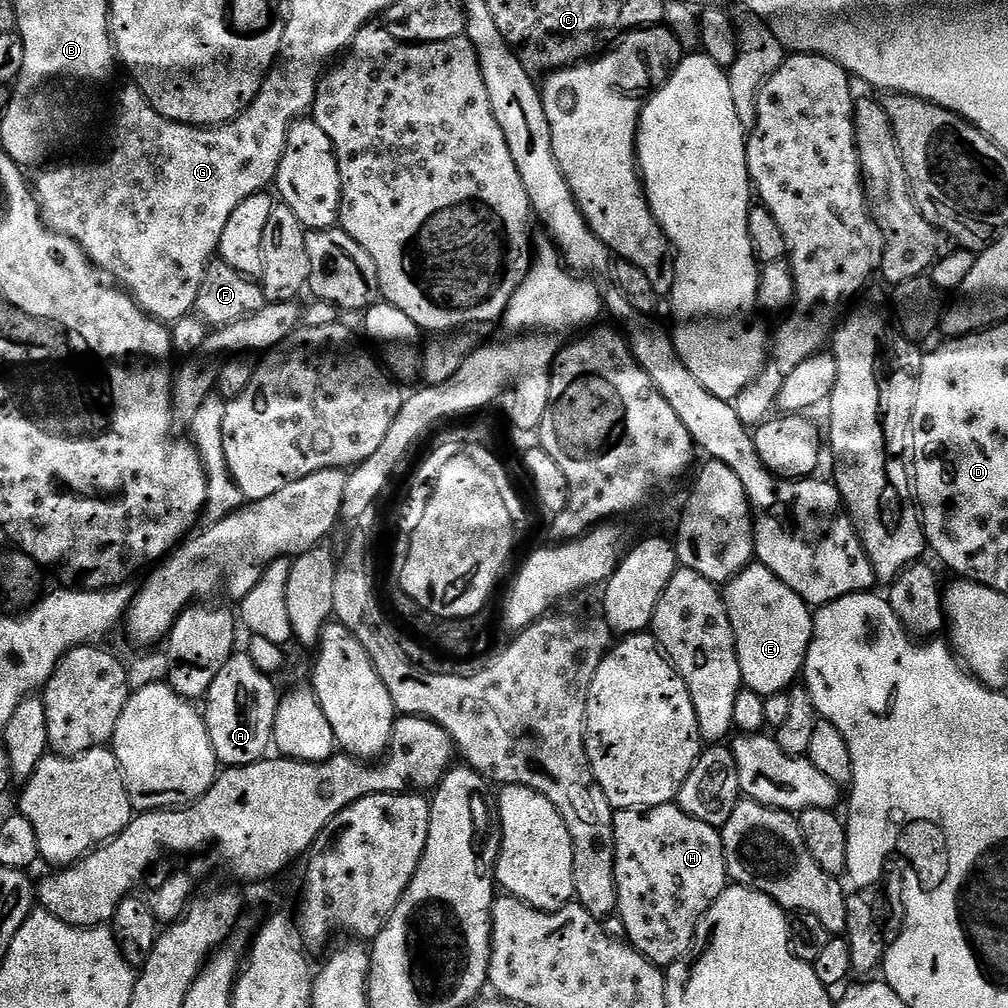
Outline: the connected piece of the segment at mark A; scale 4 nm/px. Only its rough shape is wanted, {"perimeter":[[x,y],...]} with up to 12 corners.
{"perimeter":[[251,655],[231,656],[202,704],[216,759],[269,755],[278,703]]}

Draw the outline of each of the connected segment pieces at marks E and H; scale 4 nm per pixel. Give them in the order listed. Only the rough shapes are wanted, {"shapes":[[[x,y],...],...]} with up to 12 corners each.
{"shapes":[[[764,564],[722,592],[743,687],[801,679],[813,609]],[[676,802],[612,821],[627,943],[670,965],[729,887],[720,829]]]}

